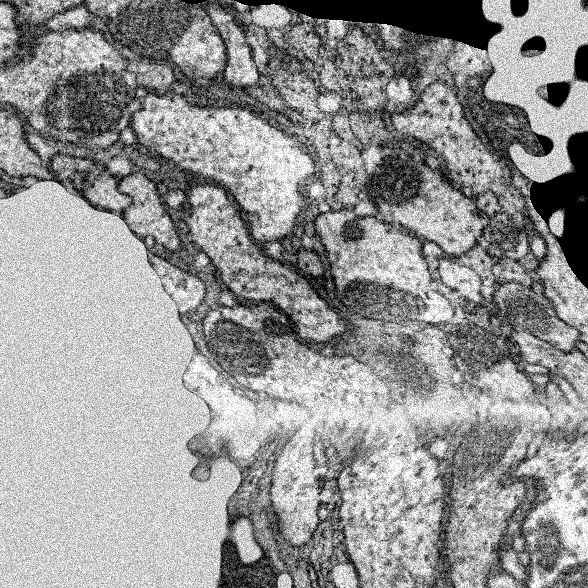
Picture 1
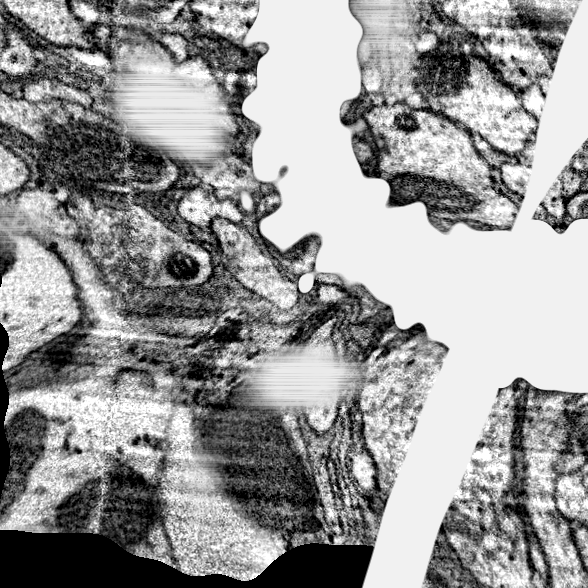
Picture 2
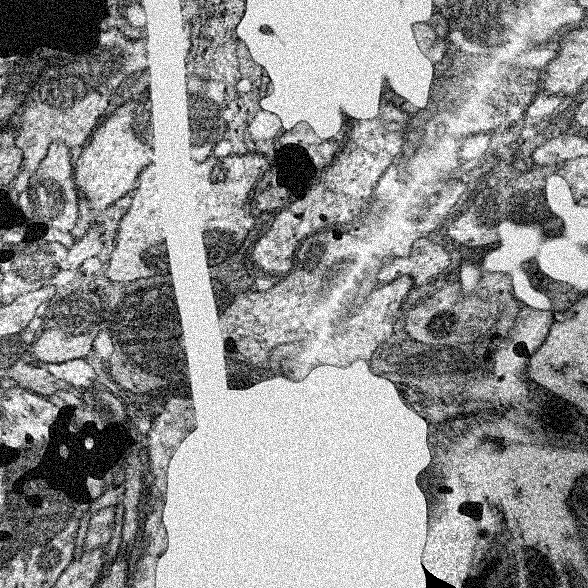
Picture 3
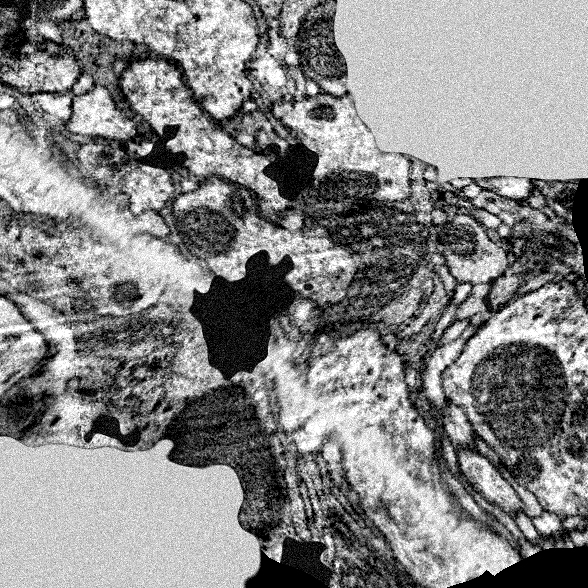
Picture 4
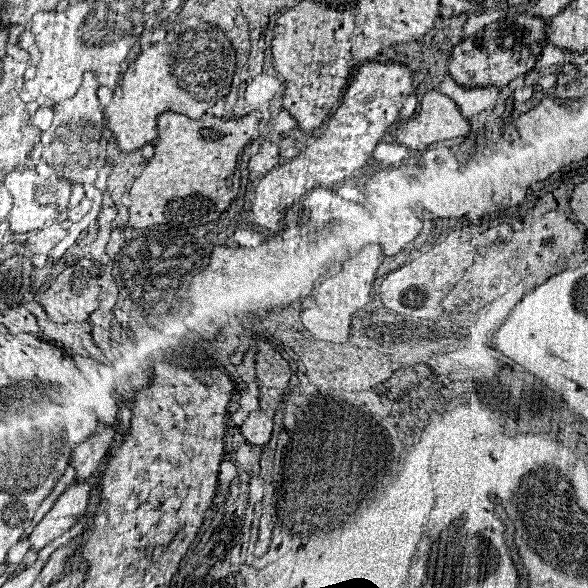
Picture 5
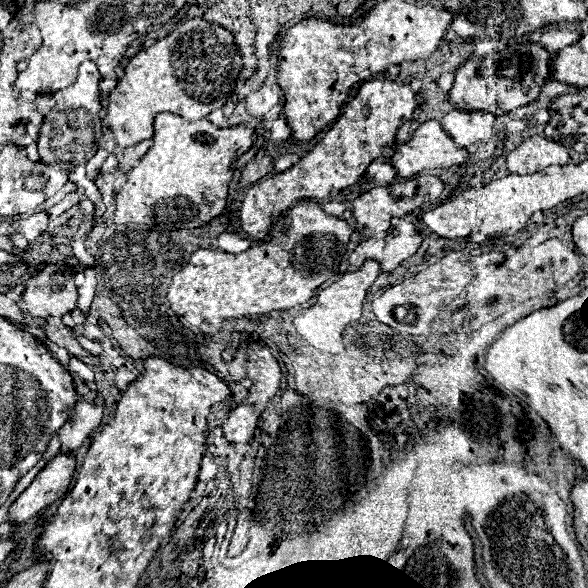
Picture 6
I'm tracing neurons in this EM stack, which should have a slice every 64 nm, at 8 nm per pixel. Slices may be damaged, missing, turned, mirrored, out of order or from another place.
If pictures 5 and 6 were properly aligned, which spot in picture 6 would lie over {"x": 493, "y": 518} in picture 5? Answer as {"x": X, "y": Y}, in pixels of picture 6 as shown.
{"x": 466, "y": 539}

